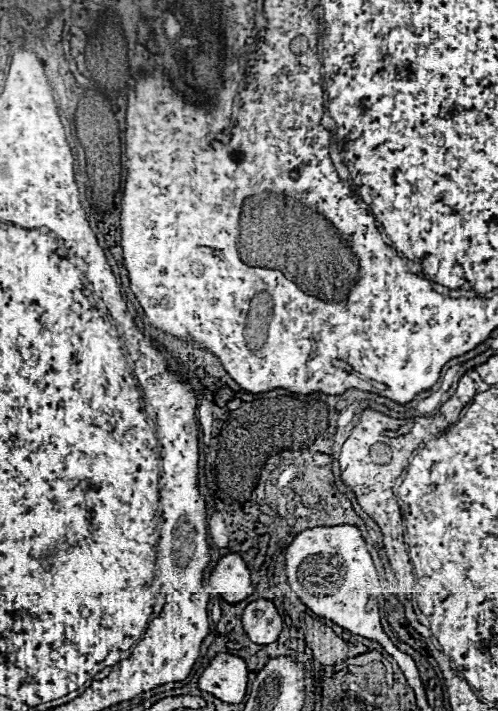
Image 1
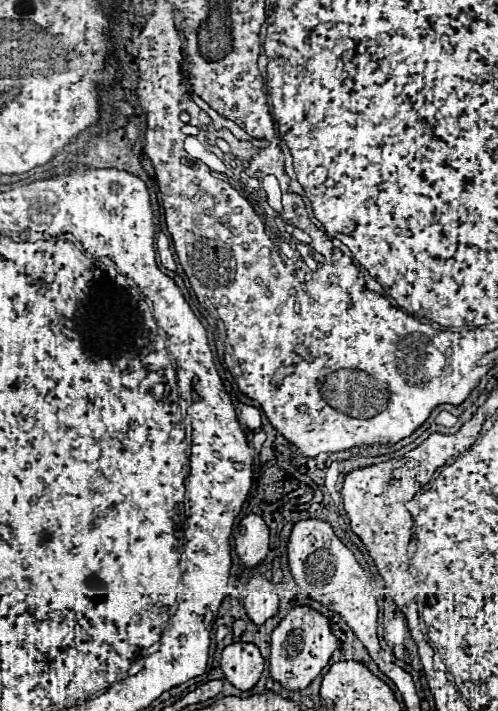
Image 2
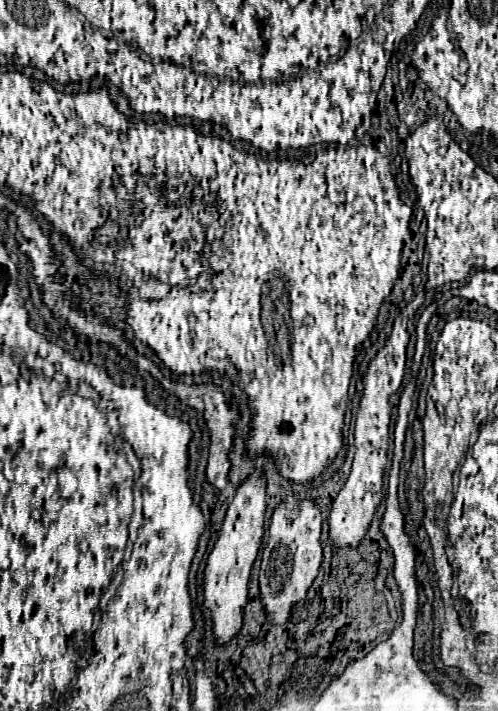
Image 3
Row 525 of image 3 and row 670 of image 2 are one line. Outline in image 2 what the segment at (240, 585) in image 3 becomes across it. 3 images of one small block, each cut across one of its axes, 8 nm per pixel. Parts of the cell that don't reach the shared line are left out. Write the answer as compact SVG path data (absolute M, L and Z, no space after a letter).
M234 642L224 648L220 668L236 688L250 690L264 672L264 658L256 644Z

